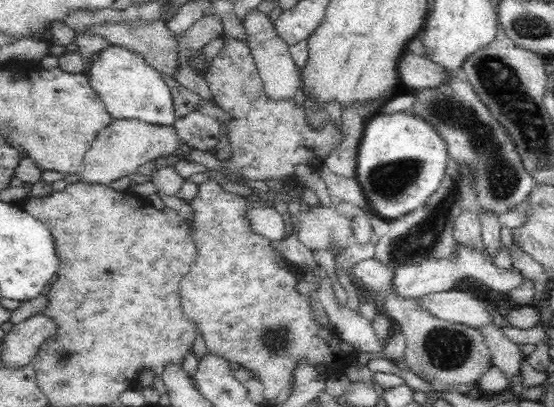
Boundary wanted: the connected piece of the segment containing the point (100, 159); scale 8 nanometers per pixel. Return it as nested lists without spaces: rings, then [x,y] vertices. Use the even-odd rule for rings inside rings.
[[[113,120],[112,123],[101,129],[91,148],[85,153],[82,168],[80,170],[80,179],[95,185],[110,185],[113,181],[125,177],[132,177],[140,166],[145,163],[156,161],[163,156],[176,155],[180,146],[180,139],[175,132],[174,127],[150,125],[149,123],[138,120]]]

